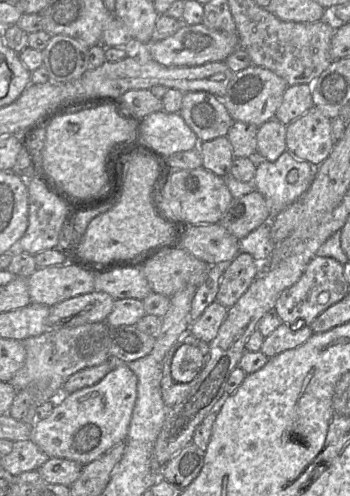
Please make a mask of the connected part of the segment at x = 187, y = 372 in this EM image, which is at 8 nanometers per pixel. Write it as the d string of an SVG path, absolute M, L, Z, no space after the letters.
M187 332L174 344L176 345L176 352L173 354L171 376L177 383L192 381L207 363L209 349L204 341L197 339L198 338Z

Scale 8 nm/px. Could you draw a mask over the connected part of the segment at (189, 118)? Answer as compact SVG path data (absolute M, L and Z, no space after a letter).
M204 91L184 93L179 114L200 142L227 136L235 122L222 100Z

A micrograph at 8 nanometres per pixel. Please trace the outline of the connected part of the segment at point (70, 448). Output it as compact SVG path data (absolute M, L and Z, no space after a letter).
M114 363L98 383L61 396L48 417L37 422L30 440L50 458L65 458L86 465L115 445L125 442L137 399L137 376L125 363Z

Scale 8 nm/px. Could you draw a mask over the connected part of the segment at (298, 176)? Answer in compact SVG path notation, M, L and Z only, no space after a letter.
M285 151L274 162L260 162L253 184L266 199L272 218L306 193L314 175L310 163L297 161Z

